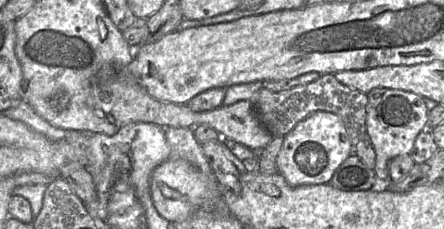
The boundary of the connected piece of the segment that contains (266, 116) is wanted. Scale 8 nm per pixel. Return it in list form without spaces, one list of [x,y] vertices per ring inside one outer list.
[[[323,74],[314,82],[280,92],[262,88],[252,102],[259,120],[274,137],[285,137],[298,123],[317,111],[335,113],[342,118],[353,145],[353,153],[356,144],[367,136],[368,95],[342,84],[334,74]]]

